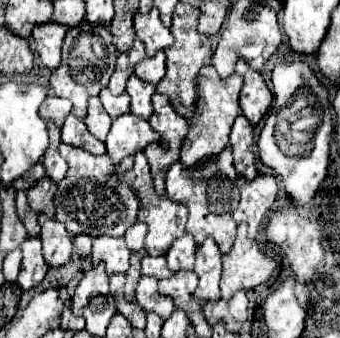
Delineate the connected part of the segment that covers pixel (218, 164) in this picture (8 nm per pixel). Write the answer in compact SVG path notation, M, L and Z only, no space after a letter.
M228 145L222 153L212 157L210 161L196 165L196 167L184 167L180 161L176 161L166 175L166 195L172 201L180 201L188 207L188 223L186 231L194 235L196 243L200 245L206 237L214 237L220 251L230 251L234 237L236 237L236 221L232 219L234 207L238 205L238 189L236 189L238 173L232 163L232 147Z

